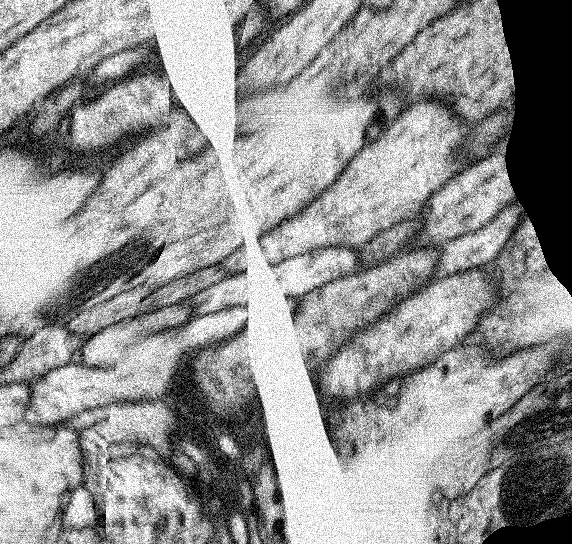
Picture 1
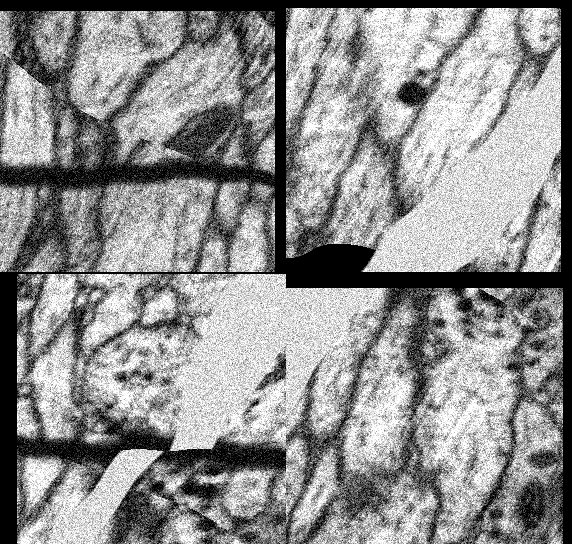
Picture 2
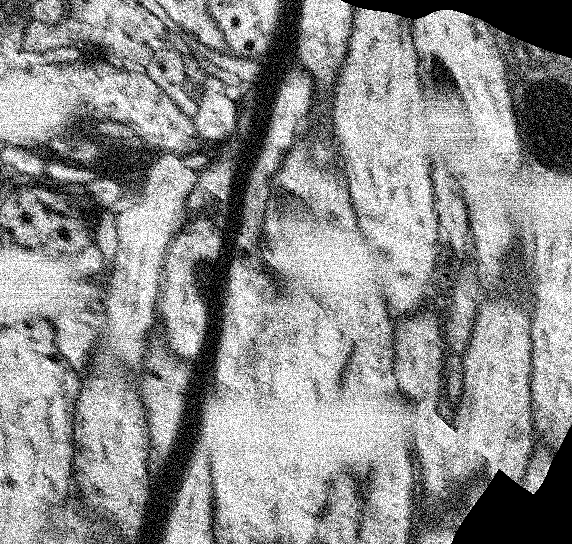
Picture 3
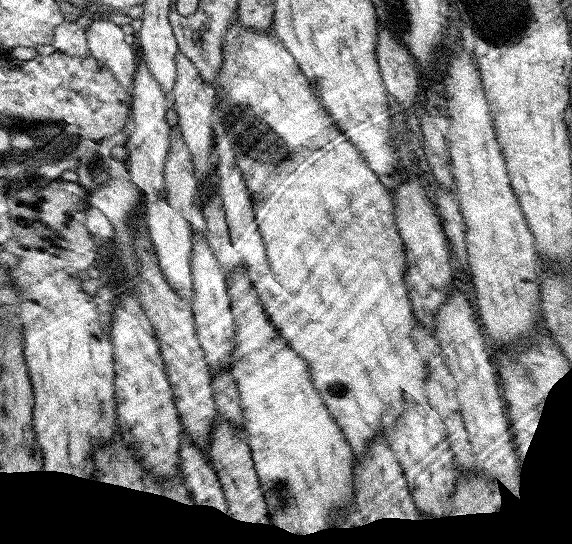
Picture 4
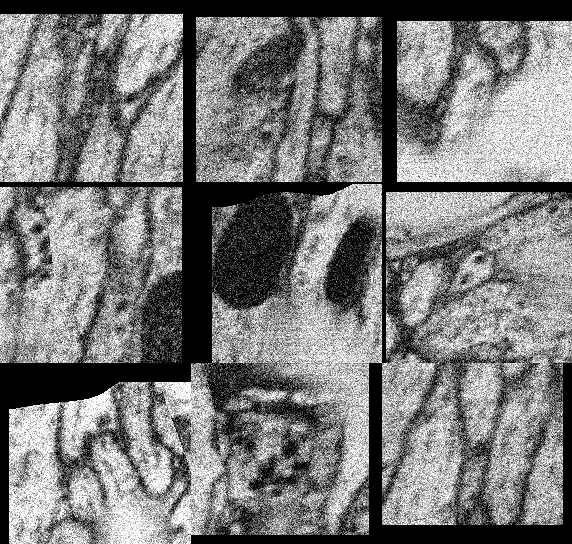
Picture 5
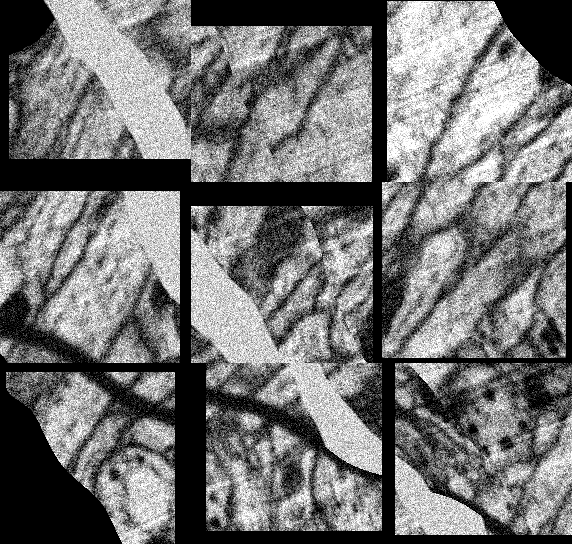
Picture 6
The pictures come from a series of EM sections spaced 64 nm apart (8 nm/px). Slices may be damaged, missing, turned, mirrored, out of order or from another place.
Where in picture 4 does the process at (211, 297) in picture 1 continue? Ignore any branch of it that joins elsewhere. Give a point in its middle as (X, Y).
(209, 313)

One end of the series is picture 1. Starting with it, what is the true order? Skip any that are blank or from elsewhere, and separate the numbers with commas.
1, 2, 4, 5, 3, 6

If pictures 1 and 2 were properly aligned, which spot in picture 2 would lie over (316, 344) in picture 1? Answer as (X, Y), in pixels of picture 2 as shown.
(79, 495)

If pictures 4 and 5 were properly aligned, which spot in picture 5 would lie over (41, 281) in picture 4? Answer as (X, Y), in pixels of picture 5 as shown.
(282, 526)

